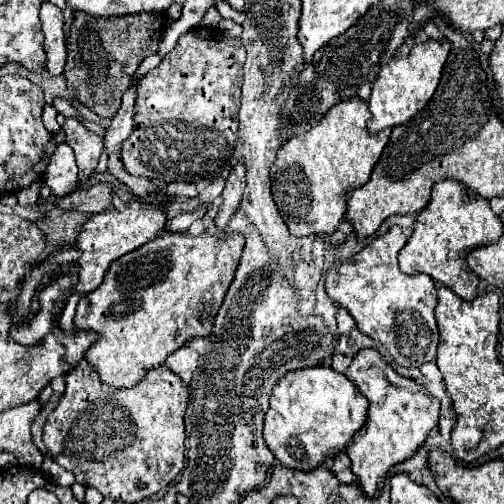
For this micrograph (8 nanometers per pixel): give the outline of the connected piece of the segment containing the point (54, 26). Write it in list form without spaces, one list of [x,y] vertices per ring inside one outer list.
[[[42,3],[40,21],[44,31],[44,49],[48,55],[46,69],[50,75],[62,75],[66,65],[66,39],[64,39],[64,15],[52,3]]]

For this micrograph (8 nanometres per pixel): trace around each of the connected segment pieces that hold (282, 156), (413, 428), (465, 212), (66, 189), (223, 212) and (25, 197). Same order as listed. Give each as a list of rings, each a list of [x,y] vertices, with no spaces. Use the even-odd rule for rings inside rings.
[[[352,97],[336,103],[316,127],[302,137],[288,139],[278,149],[276,161],[270,167],[272,195],[292,235],[330,235],[332,225],[334,231],[338,229],[346,215],[346,195],[370,179],[370,173],[392,133],[390,129],[384,129],[372,137],[366,129],[368,119],[370,111],[366,101]]]
[[[376,349],[358,351],[344,375],[348,375],[348,379],[370,403],[366,423],[352,437],[346,453],[352,461],[352,473],[356,475],[364,493],[368,497],[378,497],[388,469],[412,457],[426,441],[428,433],[438,425],[440,401],[424,393],[412,379],[398,375]]]
[[[444,179],[432,187],[430,203],[418,213],[414,233],[398,253],[400,269],[408,275],[426,273],[436,283],[452,289],[464,301],[472,301],[478,295],[478,275],[468,267],[464,257],[476,247],[498,241],[500,235],[502,221],[490,209],[488,199],[454,179]]]
[[[60,143],[54,155],[50,157],[46,175],[44,175],[46,185],[52,189],[54,197],[64,197],[76,191],[78,183],[78,169],[74,161],[74,153],[66,143]]]
[[[238,161],[238,165],[232,169],[230,177],[226,179],[226,187],[222,191],[222,205],[216,215],[216,225],[220,229],[224,229],[224,225],[228,223],[228,217],[232,217],[230,213],[234,213],[238,209],[244,187],[246,187],[246,167],[244,167],[244,161]]]
[[[36,181],[36,183],[32,183],[28,189],[20,189],[18,193],[16,193],[16,197],[18,197],[18,205],[34,205],[36,201],[38,201],[38,195],[40,195],[40,185],[42,185],[42,181]]]

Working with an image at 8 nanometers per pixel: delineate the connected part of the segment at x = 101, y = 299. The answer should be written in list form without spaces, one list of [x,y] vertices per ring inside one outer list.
[[[164,231],[140,249],[114,261],[102,285],[80,299],[74,317],[76,329],[92,329],[100,333],[100,339],[86,353],[86,359],[92,363],[92,367],[98,369],[100,379],[112,387],[132,387],[142,381],[152,367],[164,365],[164,361],[176,349],[186,345],[186,341],[212,333],[216,313],[234,279],[242,249],[242,233],[228,233],[226,237],[216,237],[210,233],[190,235]]]

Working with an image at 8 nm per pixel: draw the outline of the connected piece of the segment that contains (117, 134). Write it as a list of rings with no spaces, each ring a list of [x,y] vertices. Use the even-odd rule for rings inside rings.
[[[138,79],[132,81],[132,85],[126,89],[122,97],[122,107],[118,109],[116,117],[112,119],[108,131],[106,131],[106,149],[108,153],[118,153],[122,141],[132,133],[134,129],[134,103],[136,103],[136,89],[138,89]]]

